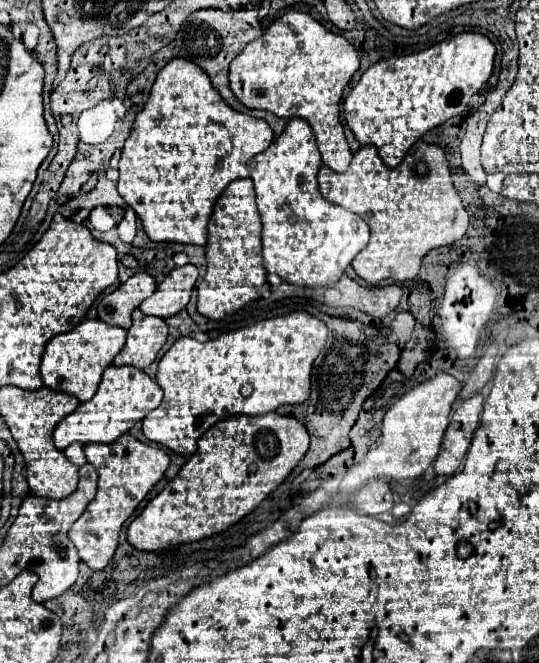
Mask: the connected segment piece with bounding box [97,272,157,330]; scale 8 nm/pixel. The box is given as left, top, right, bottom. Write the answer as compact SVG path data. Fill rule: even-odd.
M139 272L139 274L131 276L115 292L111 292L99 300L99 304L97 304L99 320L127 330L131 326L131 312L135 308L139 308L139 304L145 298L149 298L155 292L155 288L157 288L157 284L147 272Z

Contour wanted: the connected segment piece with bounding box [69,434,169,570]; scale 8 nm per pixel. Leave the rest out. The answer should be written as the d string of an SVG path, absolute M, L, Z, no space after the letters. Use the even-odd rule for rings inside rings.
M123 434L111 444L85 444L83 452L87 462L97 468L99 490L83 516L71 526L69 538L75 544L81 560L91 570L103 570L115 554L123 522L135 512L147 492L163 478L169 466L169 456L159 446L143 444L131 434Z

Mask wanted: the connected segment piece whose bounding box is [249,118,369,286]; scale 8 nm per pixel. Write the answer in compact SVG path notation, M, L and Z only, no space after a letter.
M303 118L287 122L283 134L261 154L249 160L251 180L255 184L257 208L263 224L263 264L267 272L281 276L285 282L295 286L329 286L335 284L353 258L369 242L369 226L359 214L325 200L317 188L317 172L321 168L321 154L315 144L311 126Z

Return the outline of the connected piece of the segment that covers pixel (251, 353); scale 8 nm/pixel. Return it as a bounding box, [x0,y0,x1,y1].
[143,312,327,456]

